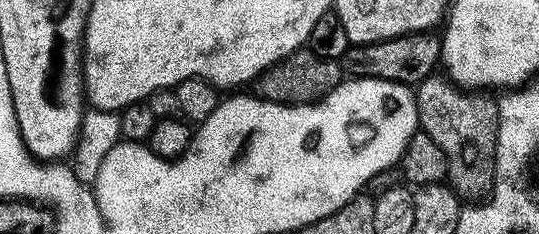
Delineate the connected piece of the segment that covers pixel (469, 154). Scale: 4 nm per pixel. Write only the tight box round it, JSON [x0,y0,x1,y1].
[414,74,499,197]

